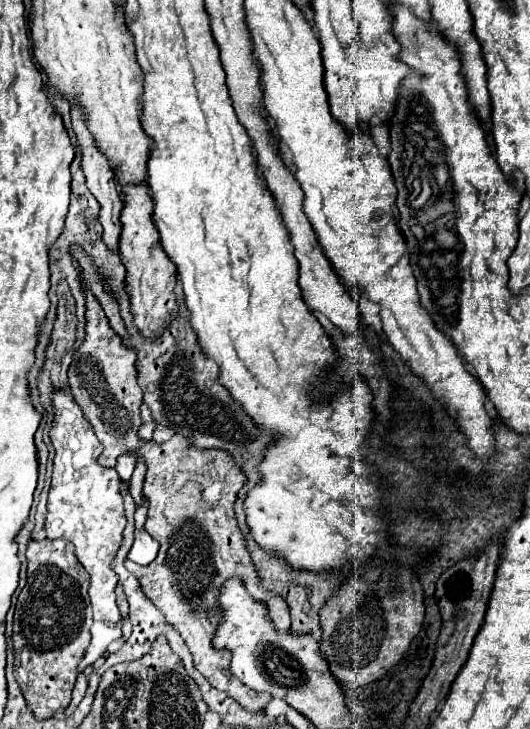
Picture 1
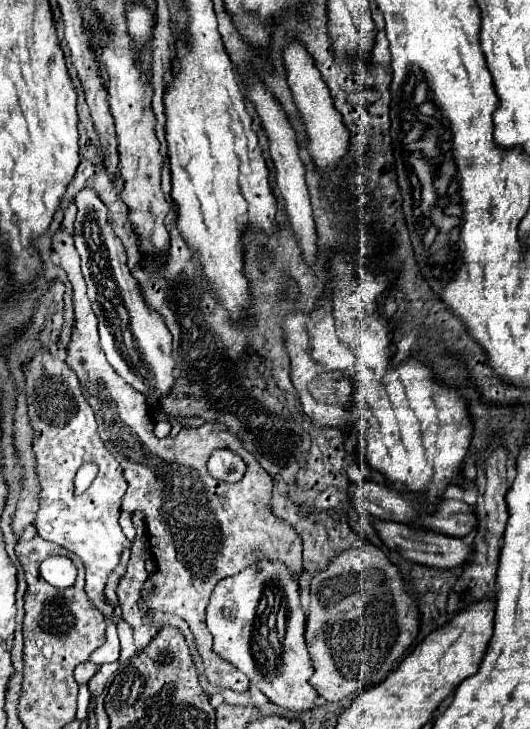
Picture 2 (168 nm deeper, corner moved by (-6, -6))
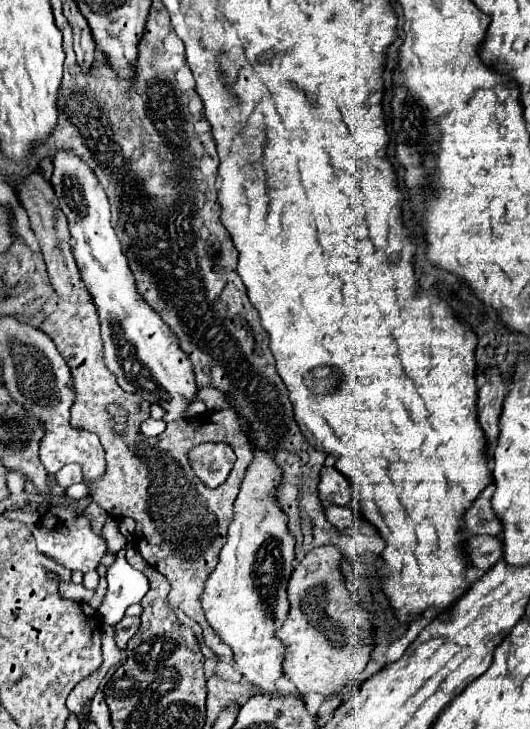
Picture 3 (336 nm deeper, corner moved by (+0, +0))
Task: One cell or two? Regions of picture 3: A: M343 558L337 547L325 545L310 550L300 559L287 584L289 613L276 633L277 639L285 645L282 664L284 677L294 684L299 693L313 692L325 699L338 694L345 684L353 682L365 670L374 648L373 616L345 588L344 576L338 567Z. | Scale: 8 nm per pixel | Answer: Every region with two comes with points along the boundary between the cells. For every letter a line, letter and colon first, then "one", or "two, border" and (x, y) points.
A: one

